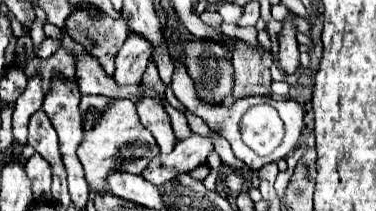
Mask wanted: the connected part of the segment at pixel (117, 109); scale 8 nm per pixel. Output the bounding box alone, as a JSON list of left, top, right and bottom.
[77,99,159,195]

